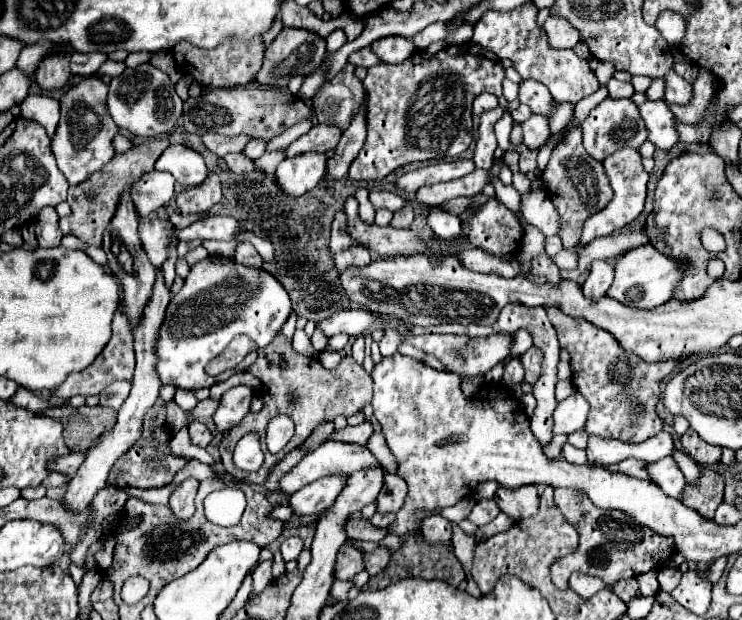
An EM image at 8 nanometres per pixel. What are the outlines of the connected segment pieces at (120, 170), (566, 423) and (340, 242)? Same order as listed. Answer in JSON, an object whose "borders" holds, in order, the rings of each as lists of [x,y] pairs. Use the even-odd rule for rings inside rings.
{"borders":[[[[145,140],[145,142],[133,146],[131,150],[123,152],[123,154],[115,154],[101,170],[93,172],[85,182],[69,186],[67,202],[73,208],[73,214],[67,216],[67,218],[61,218],[63,234],[73,234],[73,236],[77,236],[81,242],[85,242],[89,246],[101,246],[101,236],[103,236],[105,228],[109,226],[111,218],[117,212],[117,204],[119,204],[119,198],[121,198],[123,190],[127,186],[133,186],[145,172],[153,170],[157,158],[163,154],[163,150],[167,146],[169,146],[167,140]],[[87,190],[95,190],[97,192],[97,198],[93,202],[85,200],[85,192]]],[[[573,392],[555,408],[553,434],[571,434],[575,430],[581,430],[587,422],[587,412],[589,412],[589,402],[583,398],[583,394]]],[[[339,210],[339,212],[335,214],[335,220],[333,220],[333,226],[331,226],[331,244],[329,244],[331,254],[339,254],[339,252],[343,252],[343,250],[349,250],[349,248],[353,248],[353,246],[359,246],[359,244],[355,242],[355,238],[349,234],[347,228],[349,228],[347,216],[345,216],[343,210]]]]}

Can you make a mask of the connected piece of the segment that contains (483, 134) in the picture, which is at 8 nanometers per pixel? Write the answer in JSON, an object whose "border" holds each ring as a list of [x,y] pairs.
{"border":[[[497,106],[493,110],[485,110],[481,114],[481,124],[479,124],[479,140],[475,146],[475,156],[473,162],[477,168],[485,168],[489,170],[495,158],[495,148],[497,148],[497,140],[493,134],[493,124],[503,116],[503,108]]]}

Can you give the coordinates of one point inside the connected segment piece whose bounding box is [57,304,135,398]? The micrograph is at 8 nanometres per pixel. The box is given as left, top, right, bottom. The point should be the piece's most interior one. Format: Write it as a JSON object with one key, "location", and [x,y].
{"location":[116,362]}

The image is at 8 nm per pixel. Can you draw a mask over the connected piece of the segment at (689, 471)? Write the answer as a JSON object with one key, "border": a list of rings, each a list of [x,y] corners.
{"border":[[[675,448],[671,456],[673,456],[673,460],[677,462],[677,466],[681,468],[681,472],[685,474],[685,478],[687,478],[689,482],[695,482],[695,478],[699,476],[697,464],[695,464],[689,456],[685,456],[685,454],[683,454],[683,450],[679,450],[679,448]]]}

